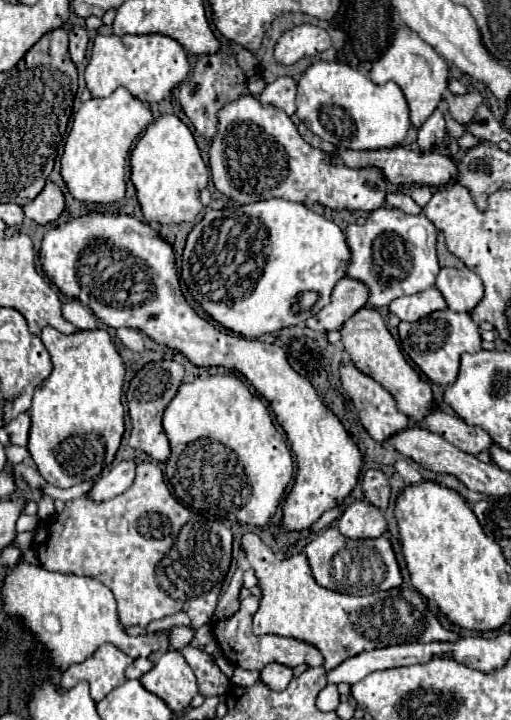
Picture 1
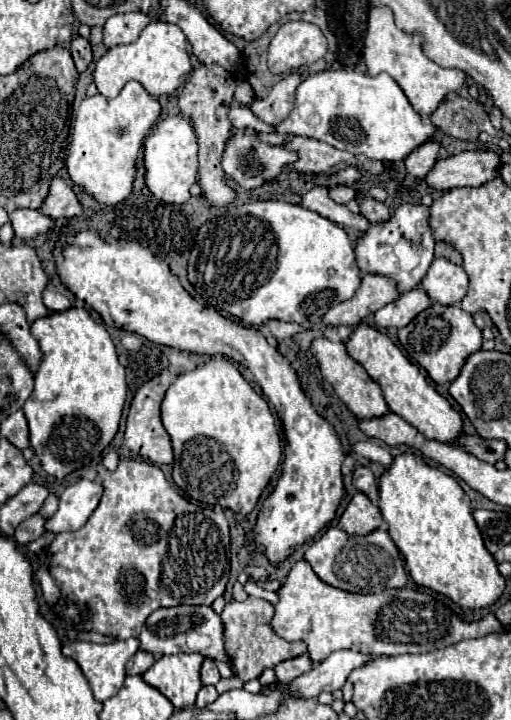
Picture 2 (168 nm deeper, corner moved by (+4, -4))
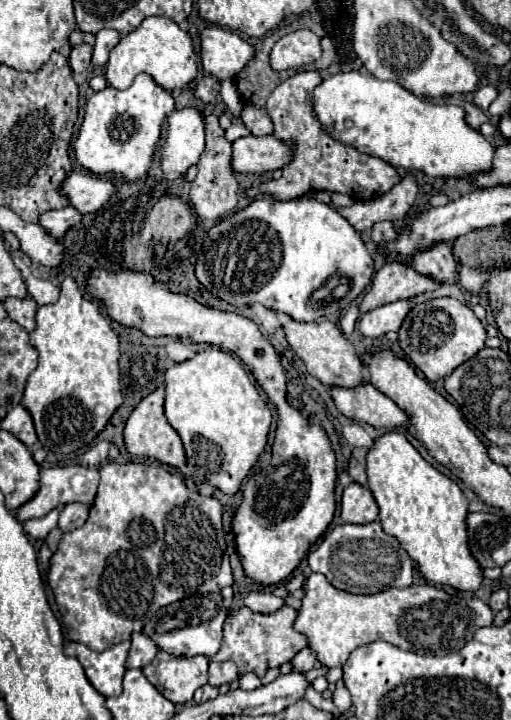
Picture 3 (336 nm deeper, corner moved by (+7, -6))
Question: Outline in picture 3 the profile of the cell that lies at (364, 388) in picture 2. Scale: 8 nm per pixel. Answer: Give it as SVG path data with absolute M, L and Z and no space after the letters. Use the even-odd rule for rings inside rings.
M275 312L277 320L283 326L285 332L285 340L289 342L291 350L305 362L307 370L319 378L325 386L357 386L363 384L363 364L357 358L353 346L349 340L345 340L345 336L339 332L339 328L329 322L297 322L291 320L291 316L283 314L283 312Z

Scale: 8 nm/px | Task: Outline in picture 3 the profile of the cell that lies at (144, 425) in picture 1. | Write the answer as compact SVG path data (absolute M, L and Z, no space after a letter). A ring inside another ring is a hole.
M161 386L155 392L151 392L147 398L143 398L139 406L131 412L125 424L125 446L129 454L157 458L161 464L181 468L187 462L185 452L183 452L183 442L181 442L181 436L173 430L173 426L167 422L163 414L163 398L165 398L165 388Z

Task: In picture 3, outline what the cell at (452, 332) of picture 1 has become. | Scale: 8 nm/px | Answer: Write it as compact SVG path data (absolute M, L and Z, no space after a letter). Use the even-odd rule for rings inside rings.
M435 298L415 304L399 328L399 344L407 358L425 374L429 382L449 376L459 364L475 356L487 340L487 332L473 310L453 298Z

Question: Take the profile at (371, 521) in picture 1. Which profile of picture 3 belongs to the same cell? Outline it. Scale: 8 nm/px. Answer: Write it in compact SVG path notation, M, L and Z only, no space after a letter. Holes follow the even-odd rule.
M351 482L341 496L341 518L349 524L367 524L379 516L377 502L367 486Z

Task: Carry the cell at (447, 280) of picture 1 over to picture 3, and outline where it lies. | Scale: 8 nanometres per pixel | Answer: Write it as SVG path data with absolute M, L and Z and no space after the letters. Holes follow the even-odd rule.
M437 242L425 250L419 250L413 258L413 268L439 282L455 280L455 260L447 242Z

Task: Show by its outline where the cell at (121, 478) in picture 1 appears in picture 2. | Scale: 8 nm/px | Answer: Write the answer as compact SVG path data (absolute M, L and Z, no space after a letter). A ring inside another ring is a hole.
M80 480L68 486L58 502L58 510L46 520L46 532L78 530L86 524L88 516L96 510L102 498L102 484L92 480Z

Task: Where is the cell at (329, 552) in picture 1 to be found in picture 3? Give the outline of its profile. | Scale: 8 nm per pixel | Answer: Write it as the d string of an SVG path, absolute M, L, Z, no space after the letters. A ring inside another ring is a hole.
M381 522L369 524L337 524L321 544L307 556L309 568L321 572L335 588L351 594L377 594L389 588L407 588L413 584L413 560L401 548L395 536L383 532Z

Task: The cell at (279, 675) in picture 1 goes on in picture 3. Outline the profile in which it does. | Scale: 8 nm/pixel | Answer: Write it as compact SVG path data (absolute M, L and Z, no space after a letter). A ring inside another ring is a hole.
M303 648L303 650L291 660L291 664L295 666L297 672L307 672L307 670L311 670L311 668L315 666L315 662L317 662L317 656L315 656L315 652L313 652L311 648Z

